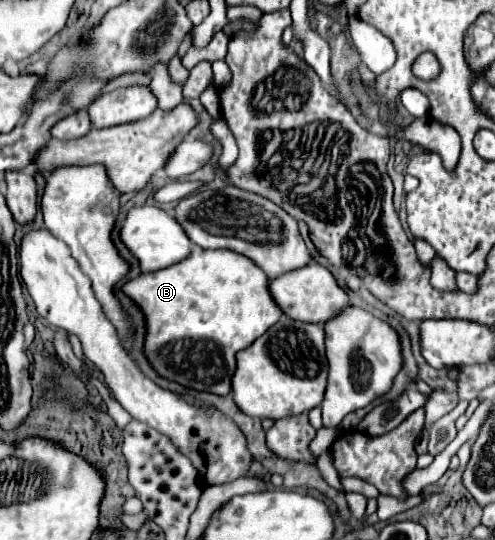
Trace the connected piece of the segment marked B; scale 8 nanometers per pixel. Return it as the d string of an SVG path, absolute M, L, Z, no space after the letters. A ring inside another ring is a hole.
M192 246L190 256L182 262L150 274L140 274L138 278L128 280L122 286L122 292L140 306L146 318L146 340L142 350L154 372L184 388L218 396L230 392L230 380L236 370L236 352L250 346L284 314L268 292L268 276L262 274L254 262L230 250L202 250L200 246Z

